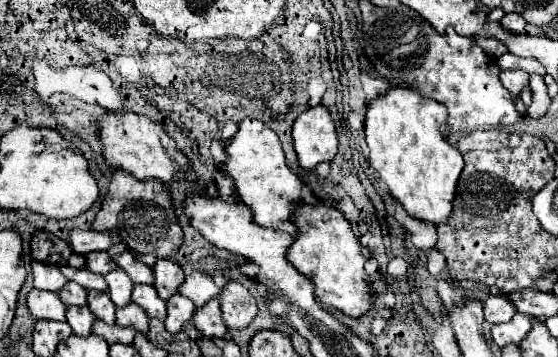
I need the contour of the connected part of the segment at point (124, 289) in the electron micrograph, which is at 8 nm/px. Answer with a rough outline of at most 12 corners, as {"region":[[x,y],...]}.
{"region":[[121,270],[105,276],[109,298],[117,308],[131,302],[133,282]]}

